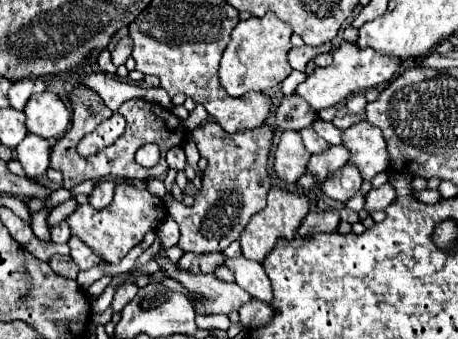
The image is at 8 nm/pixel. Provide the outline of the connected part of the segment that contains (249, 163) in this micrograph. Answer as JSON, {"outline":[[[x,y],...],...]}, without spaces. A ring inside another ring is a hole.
{"outline":[[[203,123],[193,129],[193,141],[207,159],[203,173],[203,187],[193,195],[195,203],[185,207],[181,203],[167,203],[167,213],[181,227],[179,247],[193,253],[223,251],[231,241],[237,241],[249,219],[261,211],[267,203],[271,189],[271,177],[267,171],[267,157],[273,139],[273,127],[261,125],[257,129],[245,129],[227,133],[219,123]]]}

